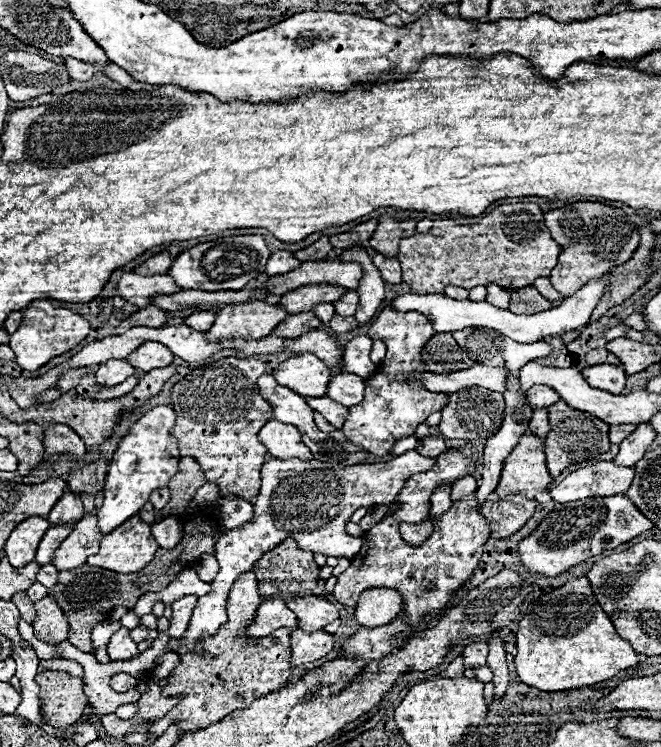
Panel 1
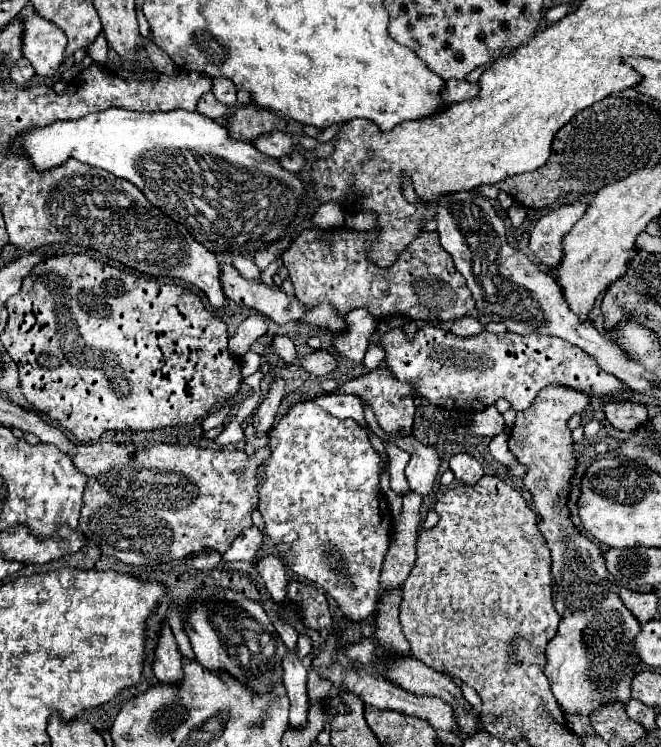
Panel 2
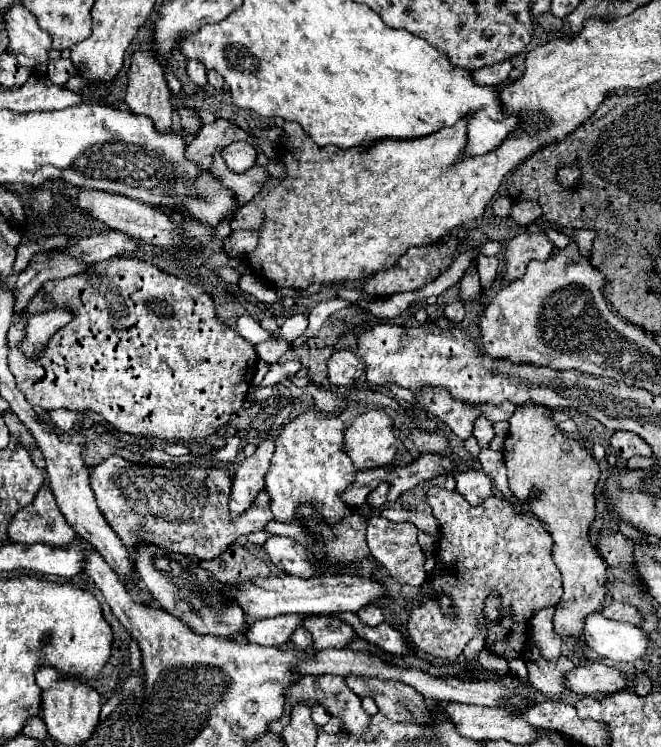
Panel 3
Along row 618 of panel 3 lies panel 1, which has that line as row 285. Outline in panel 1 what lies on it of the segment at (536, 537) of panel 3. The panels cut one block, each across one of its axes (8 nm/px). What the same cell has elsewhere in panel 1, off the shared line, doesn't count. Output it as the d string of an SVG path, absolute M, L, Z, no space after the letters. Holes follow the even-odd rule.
M518 202L518 204L502 204L496 206L490 214L486 214L478 224L460 226L456 220L436 220L432 230L426 234L414 234L412 238L404 238L400 242L398 260L402 264L402 280L416 292L416 294L444 294L446 286L460 286L460 288L474 288L474 286L488 286L498 284L506 290L520 290L532 286L532 282L540 276L550 276L558 262L560 246L552 240L542 210L538 204L532 202Z

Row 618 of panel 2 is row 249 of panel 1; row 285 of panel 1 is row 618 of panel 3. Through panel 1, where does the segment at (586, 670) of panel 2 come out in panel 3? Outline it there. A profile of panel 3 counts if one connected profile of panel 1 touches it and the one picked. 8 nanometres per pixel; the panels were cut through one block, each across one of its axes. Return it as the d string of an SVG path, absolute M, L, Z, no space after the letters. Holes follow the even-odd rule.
M538 404L518 406L508 420L510 430L502 454L512 494L546 524L554 540L552 558L564 584L564 594L552 618L554 632L560 638L574 638L576 644L582 644L584 618L602 610L608 580L608 564L590 538L590 526L596 518L594 488L600 478L600 468L586 448L558 430L552 414L554 410Z

